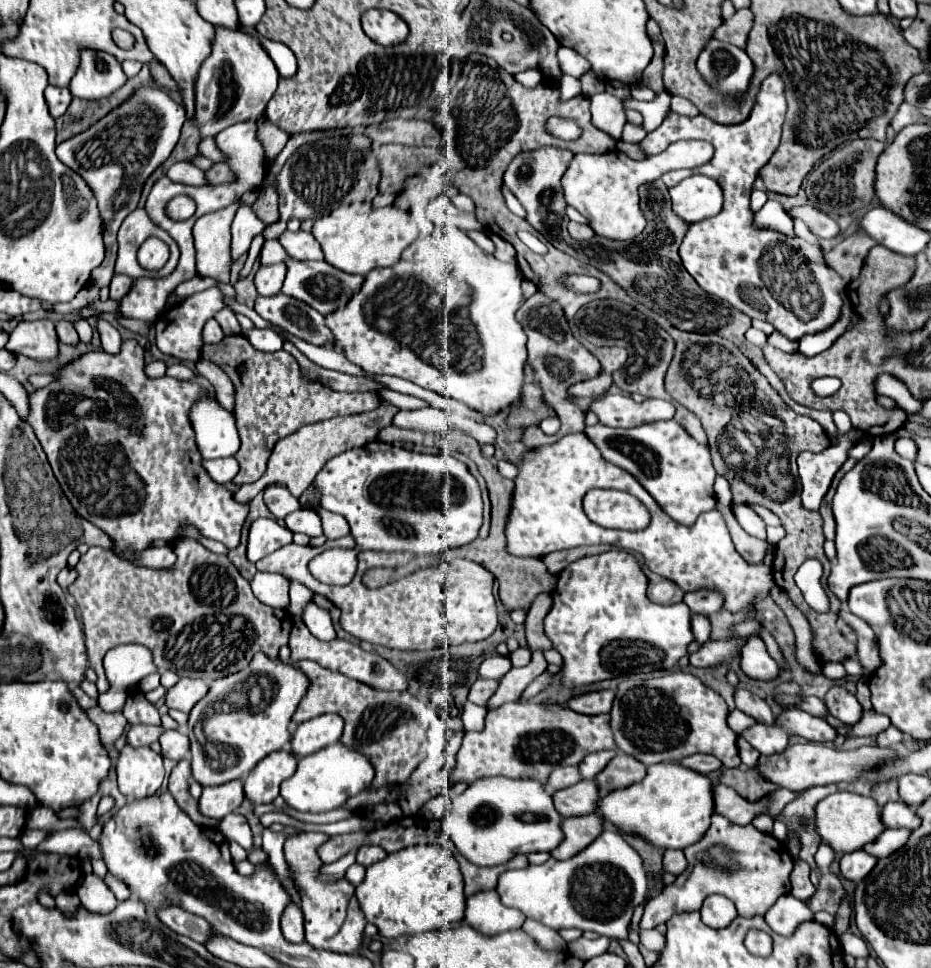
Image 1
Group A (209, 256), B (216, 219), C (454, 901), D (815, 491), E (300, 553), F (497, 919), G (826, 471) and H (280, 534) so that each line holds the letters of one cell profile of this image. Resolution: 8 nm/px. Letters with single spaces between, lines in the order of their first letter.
A B
C
D G
E
F
H

